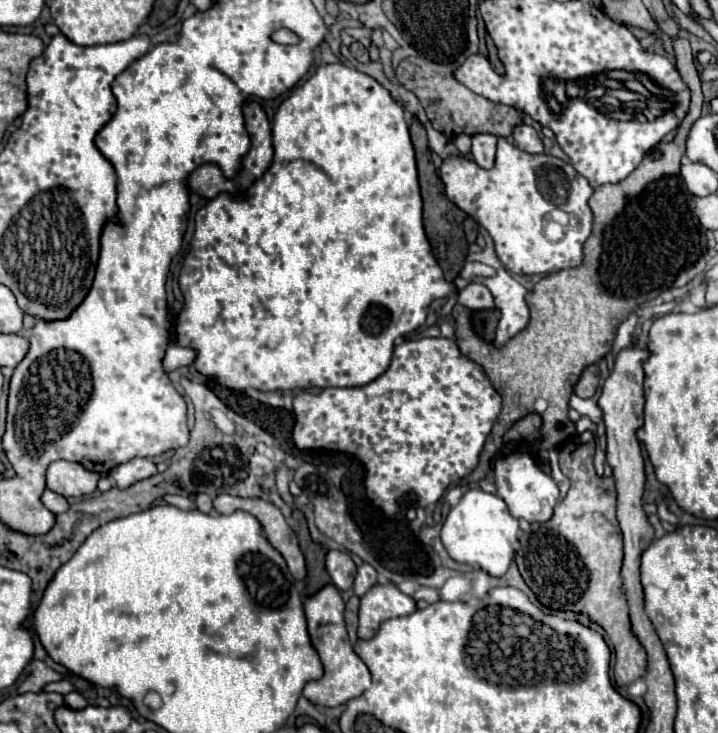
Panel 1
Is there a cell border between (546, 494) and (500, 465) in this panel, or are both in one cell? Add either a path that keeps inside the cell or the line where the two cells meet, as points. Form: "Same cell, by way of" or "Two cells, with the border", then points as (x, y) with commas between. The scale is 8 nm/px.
Same cell, by way of (537, 482), (514, 468)

